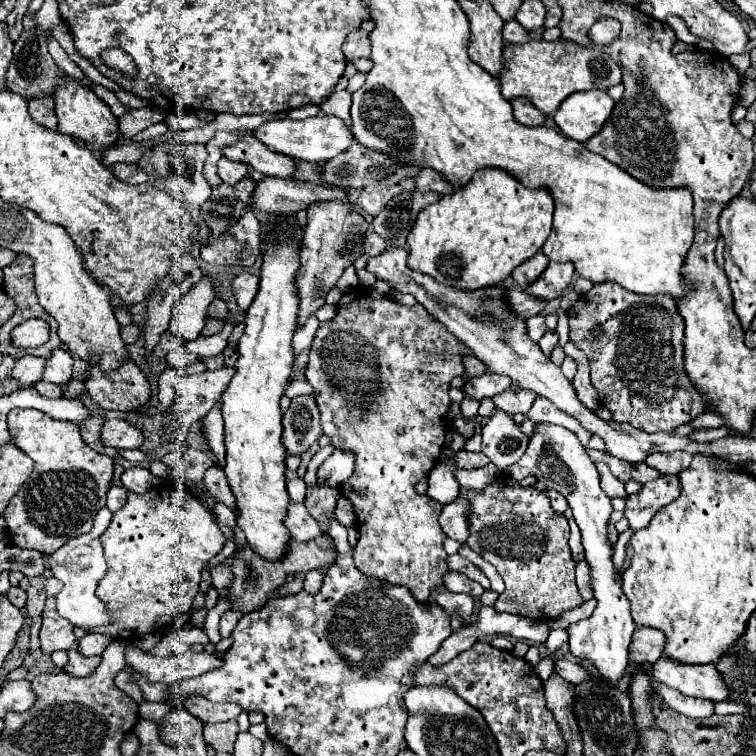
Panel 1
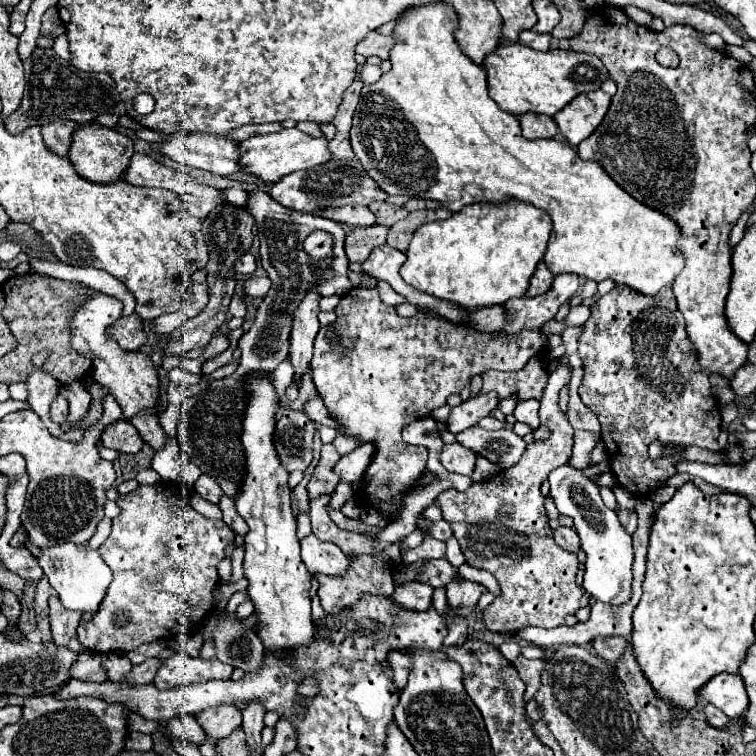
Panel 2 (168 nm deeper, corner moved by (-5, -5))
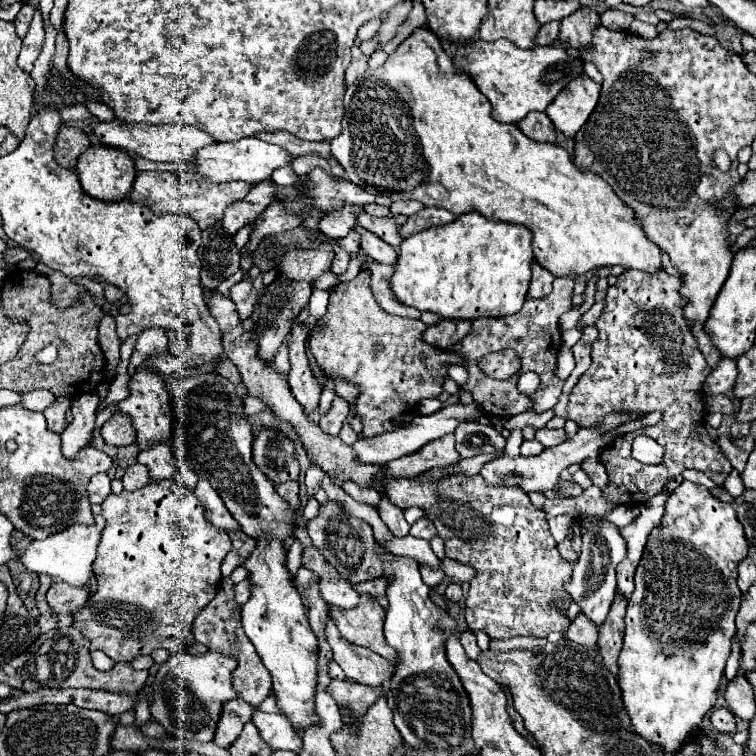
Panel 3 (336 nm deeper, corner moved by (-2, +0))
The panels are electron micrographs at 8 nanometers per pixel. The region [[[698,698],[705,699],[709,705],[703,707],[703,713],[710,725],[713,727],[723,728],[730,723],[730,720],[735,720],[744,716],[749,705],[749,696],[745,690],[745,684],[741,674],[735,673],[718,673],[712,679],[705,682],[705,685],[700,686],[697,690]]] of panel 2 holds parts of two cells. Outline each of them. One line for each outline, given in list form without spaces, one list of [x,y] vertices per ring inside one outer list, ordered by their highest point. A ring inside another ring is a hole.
[[[718,673],[697,690],[698,698],[715,705],[723,713],[735,720],[744,716],[749,705],[749,696],[741,674]]]
[[[709,704],[703,707],[703,713],[710,725],[713,727],[723,728],[730,723],[730,717],[723,713],[721,709],[715,705]]]

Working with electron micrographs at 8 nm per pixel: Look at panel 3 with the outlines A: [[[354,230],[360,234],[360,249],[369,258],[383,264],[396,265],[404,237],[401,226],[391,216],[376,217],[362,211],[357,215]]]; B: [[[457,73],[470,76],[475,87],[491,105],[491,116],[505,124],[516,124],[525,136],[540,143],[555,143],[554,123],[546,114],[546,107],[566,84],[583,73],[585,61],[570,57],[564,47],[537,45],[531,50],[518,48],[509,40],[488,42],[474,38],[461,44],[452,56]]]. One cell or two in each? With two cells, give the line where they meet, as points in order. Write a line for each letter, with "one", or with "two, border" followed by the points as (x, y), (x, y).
A: two, border (357, 222), (389, 243), (397, 251)
B: two, border (545, 111), (529, 111), (515, 123)

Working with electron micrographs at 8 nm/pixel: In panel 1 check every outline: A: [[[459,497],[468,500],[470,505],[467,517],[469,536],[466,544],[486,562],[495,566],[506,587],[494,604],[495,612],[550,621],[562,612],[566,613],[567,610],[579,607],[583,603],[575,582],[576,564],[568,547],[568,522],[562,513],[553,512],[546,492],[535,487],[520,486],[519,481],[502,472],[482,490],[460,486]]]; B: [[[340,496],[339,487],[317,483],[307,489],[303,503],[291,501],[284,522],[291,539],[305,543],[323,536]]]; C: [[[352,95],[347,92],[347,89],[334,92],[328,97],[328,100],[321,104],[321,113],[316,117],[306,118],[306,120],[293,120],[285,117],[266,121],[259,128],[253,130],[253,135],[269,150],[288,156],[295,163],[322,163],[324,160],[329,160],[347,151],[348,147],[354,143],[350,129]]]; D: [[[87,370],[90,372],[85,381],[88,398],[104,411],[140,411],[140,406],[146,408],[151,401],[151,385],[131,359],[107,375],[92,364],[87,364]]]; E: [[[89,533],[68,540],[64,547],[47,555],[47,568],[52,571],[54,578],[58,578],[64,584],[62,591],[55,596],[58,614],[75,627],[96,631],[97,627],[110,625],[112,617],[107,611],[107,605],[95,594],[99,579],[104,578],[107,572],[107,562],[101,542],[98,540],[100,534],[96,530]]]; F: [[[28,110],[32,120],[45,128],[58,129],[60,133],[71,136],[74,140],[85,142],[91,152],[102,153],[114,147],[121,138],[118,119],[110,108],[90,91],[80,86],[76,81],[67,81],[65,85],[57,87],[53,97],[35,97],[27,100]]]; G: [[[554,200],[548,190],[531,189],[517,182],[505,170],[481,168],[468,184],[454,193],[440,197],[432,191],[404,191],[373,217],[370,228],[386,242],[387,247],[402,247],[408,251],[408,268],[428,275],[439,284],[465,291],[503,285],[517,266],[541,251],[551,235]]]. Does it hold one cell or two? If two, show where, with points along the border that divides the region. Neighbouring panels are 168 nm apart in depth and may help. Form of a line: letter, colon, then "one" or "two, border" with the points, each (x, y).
A: one
B: two, border (303, 503), (305, 509), (324, 532)
C: two, border (321, 113), (336, 115), (349, 126)
D: one
E: one
F: two, border (53, 97), (54, 113), (57, 128)
G: two, border (440, 197), (437, 201), (428, 205), (415, 218), (406, 237), (406, 247)

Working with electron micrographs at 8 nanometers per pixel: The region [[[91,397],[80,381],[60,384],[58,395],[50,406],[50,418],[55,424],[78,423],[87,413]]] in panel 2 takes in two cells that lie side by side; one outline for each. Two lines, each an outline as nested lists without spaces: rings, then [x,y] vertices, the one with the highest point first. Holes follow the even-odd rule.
[[[71,381],[60,384],[58,394],[65,397],[69,407],[68,423],[78,423],[87,413],[91,404],[92,395],[80,381]]]
[[[59,394],[56,395],[50,406],[50,418],[55,424],[62,424],[67,422],[68,414],[69,407],[67,400]]]

